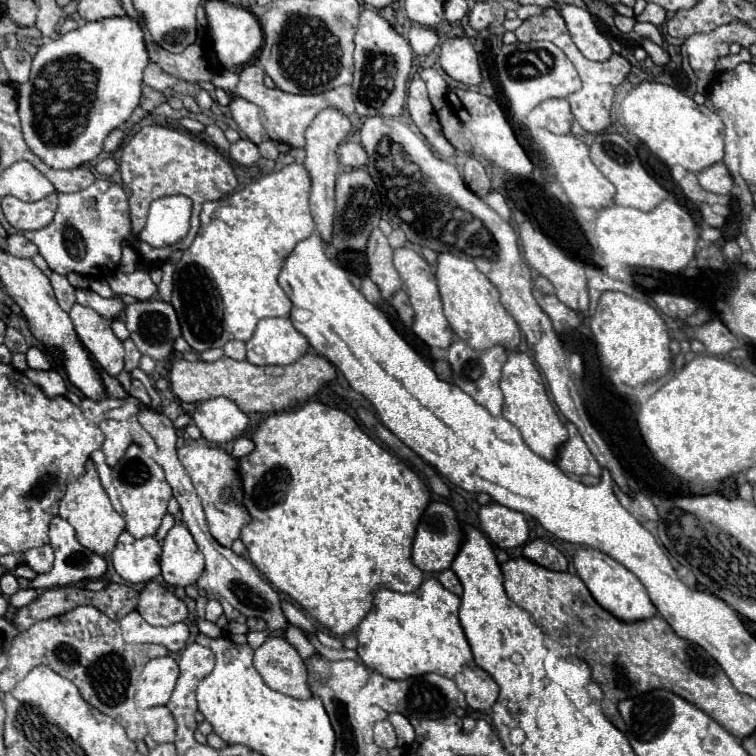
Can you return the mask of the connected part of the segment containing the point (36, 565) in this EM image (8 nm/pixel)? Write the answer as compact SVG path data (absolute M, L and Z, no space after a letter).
M46 544L46 546L40 546L40 548L32 548L32 550L26 550L22 556L20 556L20 562L28 564L32 570L36 570L38 574L44 574L44 572L50 572L52 570L52 564L54 564L54 552L52 548Z

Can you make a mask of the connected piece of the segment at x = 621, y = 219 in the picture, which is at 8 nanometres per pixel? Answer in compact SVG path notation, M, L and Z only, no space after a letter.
M664 200L652 212L624 208L618 204L602 208L596 216L596 240L604 254L622 264L676 274L694 260L700 234L684 206L676 200Z

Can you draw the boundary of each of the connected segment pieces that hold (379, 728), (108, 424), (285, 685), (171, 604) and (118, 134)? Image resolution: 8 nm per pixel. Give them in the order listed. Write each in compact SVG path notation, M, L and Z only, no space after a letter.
M388 720L374 724L374 742L386 750L392 750L396 746L396 734L394 734L394 728Z
M104 420L100 424L100 430L104 432L106 440L102 444L102 452L106 456L106 464L114 466L126 452L126 448L134 444L131 434L131 424L118 420Z
M270 636L254 654L254 668L264 682L286 696L310 698L306 666L300 654L282 636Z
M150 580L142 588L138 612L152 626L170 626L188 616L186 604L158 580Z
M120 128L112 130L112 132L106 136L106 140L104 140L104 150L106 150L106 152L114 152L114 150L118 148L118 144L122 142L122 136L124 136L124 132L122 132Z

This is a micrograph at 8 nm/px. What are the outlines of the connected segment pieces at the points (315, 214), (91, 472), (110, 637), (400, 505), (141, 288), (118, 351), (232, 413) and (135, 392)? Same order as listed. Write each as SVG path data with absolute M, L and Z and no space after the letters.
M326 108L322 110L310 128L306 130L306 160L304 166L310 172L312 178L312 192L310 192L310 212L316 224L316 230L320 238L330 244L332 242L332 224L334 224L334 182L338 176L338 158L336 158L336 148L346 136L350 134L352 124L350 120L338 110L338 108Z
M94 460L86 462L86 474L84 476L80 476L78 480L68 484L66 494L60 500L60 512L58 514L60 514L60 518L64 518L66 522L70 522L74 526L80 544L84 548L96 552L98 556L108 556L114 550L116 540L118 540L120 532L126 526L124 518L112 508L112 504L108 500L108 494L100 484L100 476L96 472Z
M78 606L64 616L36 622L26 632L20 632L8 650L8 668L18 680L22 680L32 668L46 662L56 674L74 682L90 706L118 720L124 726L128 738L136 742L146 736L146 724L134 704L138 668L134 656L130 656L128 650L130 646L124 644L118 622L110 620L92 606Z
M316 399L308 400L298 410L278 412L278 414L268 416L266 420L260 423L258 430L252 434L252 442L256 444L254 452L250 452L248 456L242 456L238 460L238 474L242 478L242 488L244 488L242 504L246 506L250 518L252 518L242 528L240 540L244 542L252 564L258 568L258 572L262 576L268 578L268 582L272 586L276 586L278 591L284 593L290 600L291 598L296 600L296 603L307 614L310 614L312 618L316 618L328 630L336 632L338 636L346 636L354 628L358 628L358 624L372 610L372 598L374 598L378 588L390 588L390 590L396 590L396 592L414 592L414 590L418 590L418 586L424 580L424 572L414 566L414 562L410 558L410 550L412 550L412 542L414 542L414 534L416 534L416 526L420 522L420 516L424 514L424 510L428 506L430 492L428 492L426 484L422 482L422 478L414 470L410 470L398 456L390 454L388 450L380 448L372 438L368 438L360 430L360 426L346 412L332 406L326 406L326 404L322 404Z
M136 270L132 274L122 274L116 272L112 276L108 276L108 284L112 288L114 294L130 294L136 300L148 300L156 294L156 286L150 280L150 274L146 270Z
M80 304L72 306L70 318L80 342L94 354L94 358L110 376L118 376L124 370L124 348L114 336L110 320Z
M228 398L200 402L192 412L192 420L200 428L202 436L212 444L230 442L238 438L248 426L248 416Z
M132 380L132 388L130 388L130 396L136 396L136 400L140 400L144 406L148 406L150 408L150 396L148 396L148 392L146 392L146 388L142 386L142 382L138 382L138 380Z

